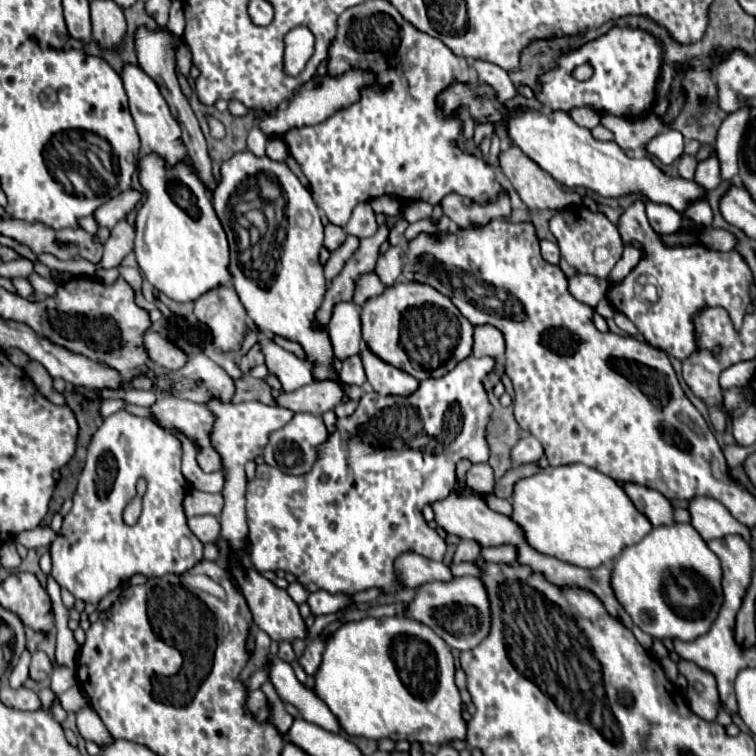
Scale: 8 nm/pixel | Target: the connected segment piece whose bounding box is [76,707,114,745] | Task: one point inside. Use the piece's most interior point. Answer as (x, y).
(91, 728)

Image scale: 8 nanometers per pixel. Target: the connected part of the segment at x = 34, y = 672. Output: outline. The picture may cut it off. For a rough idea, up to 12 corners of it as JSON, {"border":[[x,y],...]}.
{"border":[[34,651],[30,677],[42,681],[52,675],[52,663],[44,651]]}

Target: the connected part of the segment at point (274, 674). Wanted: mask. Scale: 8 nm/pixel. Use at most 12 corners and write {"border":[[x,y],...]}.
{"border":[[270,655],[270,681],[284,703],[326,731],[340,733],[328,707],[290,663]]}

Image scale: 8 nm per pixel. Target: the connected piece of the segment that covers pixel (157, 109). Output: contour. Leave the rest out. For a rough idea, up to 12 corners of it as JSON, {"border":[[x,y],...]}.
{"border":[[122,67],[142,151],[192,163],[160,89]]}

